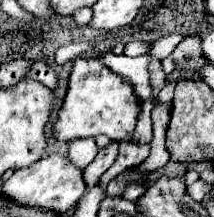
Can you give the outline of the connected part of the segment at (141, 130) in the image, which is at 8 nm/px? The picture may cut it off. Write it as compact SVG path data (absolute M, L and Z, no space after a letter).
M147 99L141 103L141 113L139 113L139 121L133 133L133 141L135 143L149 143L151 141L151 109L153 109L153 101Z

